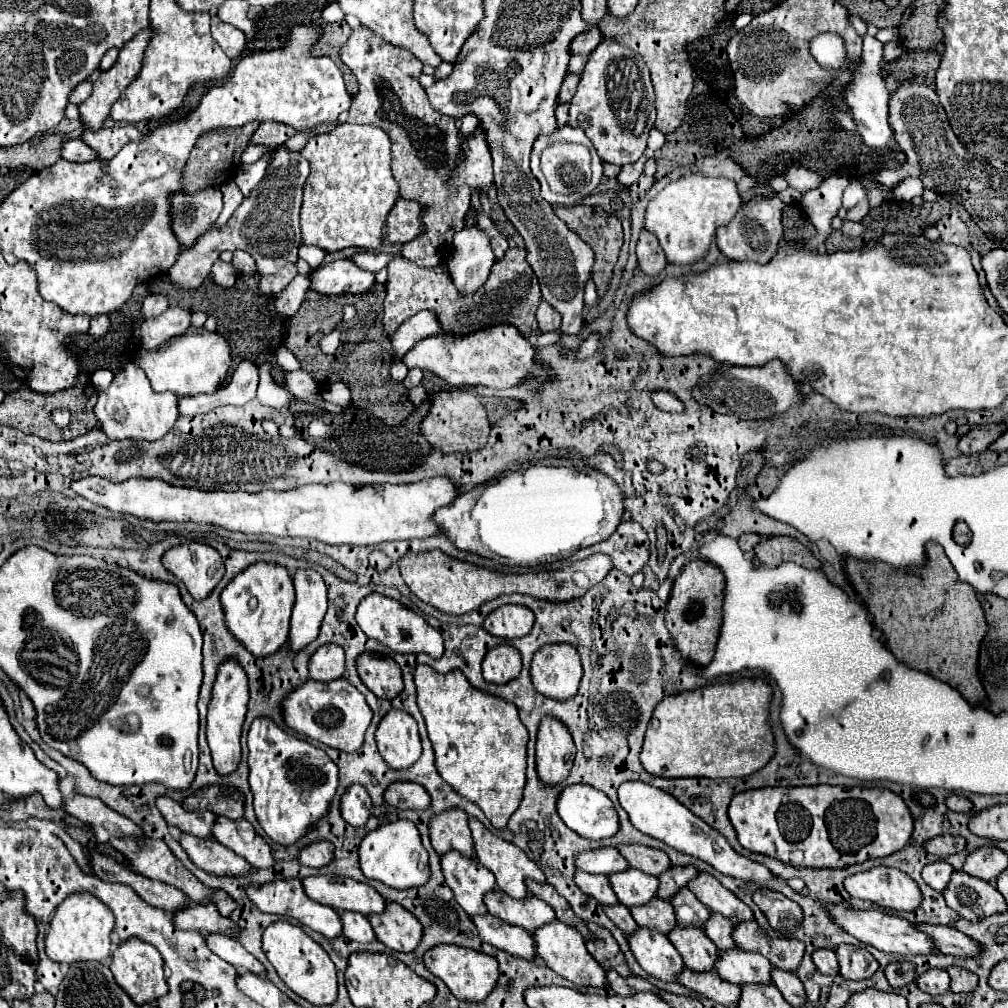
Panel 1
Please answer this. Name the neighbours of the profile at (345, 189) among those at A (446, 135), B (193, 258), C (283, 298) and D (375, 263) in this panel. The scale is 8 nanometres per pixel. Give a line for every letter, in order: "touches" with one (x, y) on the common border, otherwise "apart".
A: touches (391, 149)
B: touches (302, 194)
C: apart
D: touches (368, 250)

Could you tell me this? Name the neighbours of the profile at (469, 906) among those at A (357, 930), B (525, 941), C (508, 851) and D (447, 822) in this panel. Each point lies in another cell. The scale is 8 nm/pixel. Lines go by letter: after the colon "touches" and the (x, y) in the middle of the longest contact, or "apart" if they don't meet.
A: apart
B: touches (478, 914)
C: touches (487, 868)
D: touches (457, 851)

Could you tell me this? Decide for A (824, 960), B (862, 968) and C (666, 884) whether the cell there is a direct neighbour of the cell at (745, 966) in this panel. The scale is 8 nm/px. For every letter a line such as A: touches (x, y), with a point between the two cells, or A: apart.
A: apart
B: apart
C: apart

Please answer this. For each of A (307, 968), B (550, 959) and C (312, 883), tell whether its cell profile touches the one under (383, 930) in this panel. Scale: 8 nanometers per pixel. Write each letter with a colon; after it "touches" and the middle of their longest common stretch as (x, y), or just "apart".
A: apart
B: apart
C: touches (378, 913)

